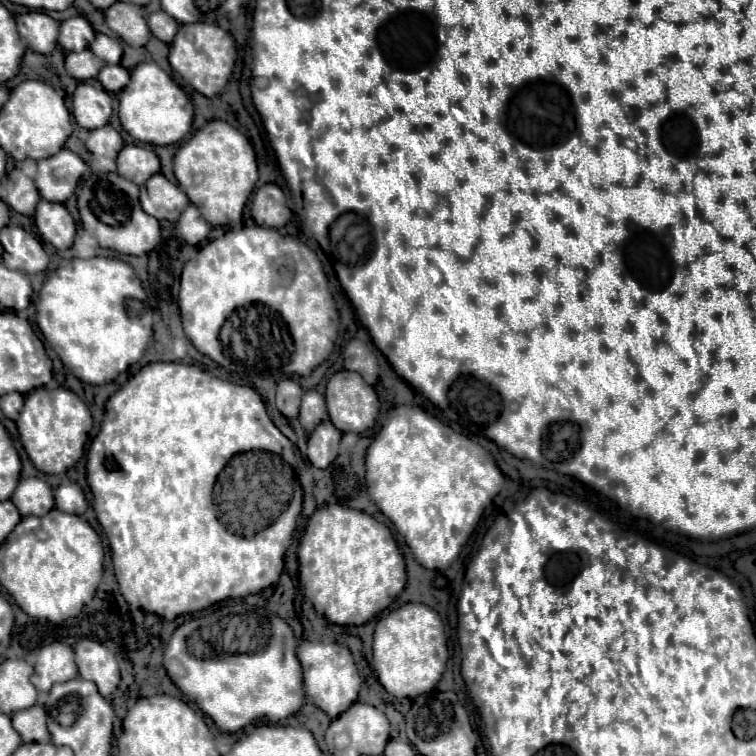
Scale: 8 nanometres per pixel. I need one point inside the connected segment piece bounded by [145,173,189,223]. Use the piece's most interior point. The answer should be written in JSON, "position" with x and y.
{"position":[168,198]}

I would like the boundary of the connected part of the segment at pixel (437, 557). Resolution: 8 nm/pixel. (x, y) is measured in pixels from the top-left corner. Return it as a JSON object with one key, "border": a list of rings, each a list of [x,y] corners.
{"border":[[[401,405],[401,407],[397,407],[397,409],[391,411],[389,421],[383,425],[383,429],[377,433],[377,437],[373,439],[373,443],[371,443],[369,449],[367,449],[365,469],[367,469],[367,493],[369,493],[369,497],[377,503],[377,507],[381,509],[381,513],[395,525],[397,533],[405,539],[405,543],[407,543],[409,549],[413,551],[417,563],[421,563],[421,565],[427,567],[427,569],[437,569],[437,571],[445,571],[445,569],[457,559],[461,547],[467,543],[469,535],[473,533],[475,525],[479,523],[479,519],[481,519],[485,507],[487,507],[487,505],[493,501],[493,497],[501,491],[503,481],[505,481],[505,477],[503,477],[503,473],[499,471],[499,467],[495,465],[495,459],[491,457],[491,453],[485,451],[479,443],[471,441],[471,439],[465,437],[465,435],[455,433],[449,425],[445,425],[445,423],[441,423],[439,419],[427,415],[423,409],[415,409],[415,407],[409,407],[409,405]]]}

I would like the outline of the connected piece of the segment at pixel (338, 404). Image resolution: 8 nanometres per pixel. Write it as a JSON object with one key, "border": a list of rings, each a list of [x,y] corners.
{"border":[[[339,371],[327,381],[327,413],[341,433],[363,433],[375,425],[379,399],[359,373]]]}

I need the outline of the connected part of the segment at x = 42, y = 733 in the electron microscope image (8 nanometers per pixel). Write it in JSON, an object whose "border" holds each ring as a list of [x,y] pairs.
{"border":[[[33,705],[33,709],[13,713],[13,727],[21,735],[23,743],[51,741],[51,733],[47,731],[47,713],[43,705]]]}

